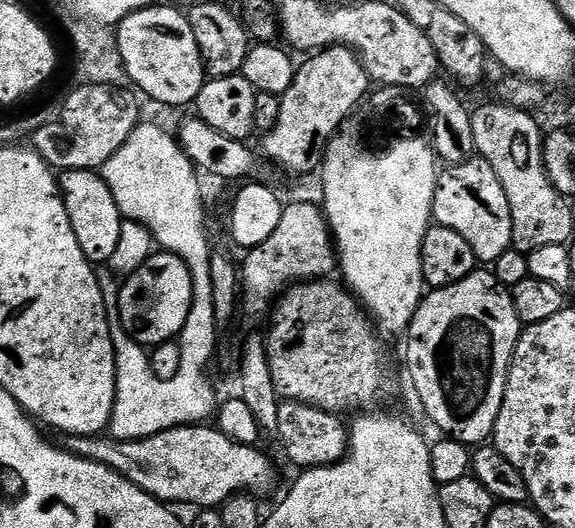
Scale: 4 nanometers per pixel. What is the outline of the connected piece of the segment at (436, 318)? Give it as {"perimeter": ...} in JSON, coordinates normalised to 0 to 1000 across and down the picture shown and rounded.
{"perimeter":[[[826,513],[814,519],[807,528],[800,528],[800,536],[786,536],[770,547],[748,547],[736,561],[732,574],[727,576],[723,597],[713,608],[713,617],[706,621],[703,633],[703,644],[706,644],[706,699],[713,705],[713,722],[720,727],[720,744],[727,750],[727,759],[734,765],[736,778],[748,788],[748,797],[763,813],[763,822],[784,828],[788,835],[798,835],[819,847],[837,845],[857,830],[863,794],[870,786],[870,763],[877,763],[880,712],[887,701],[887,682],[894,670],[897,650],[903,638],[908,636],[910,621],[908,606],[897,597],[889,549],[871,538],[857,515],[852,513],[845,513],[845,517]]]}

